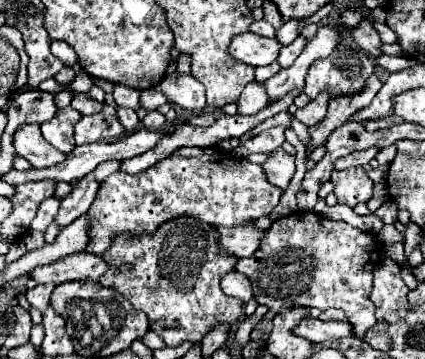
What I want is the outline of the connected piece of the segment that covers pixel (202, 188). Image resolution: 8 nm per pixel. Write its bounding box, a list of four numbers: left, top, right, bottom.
[85,151,281,255]

